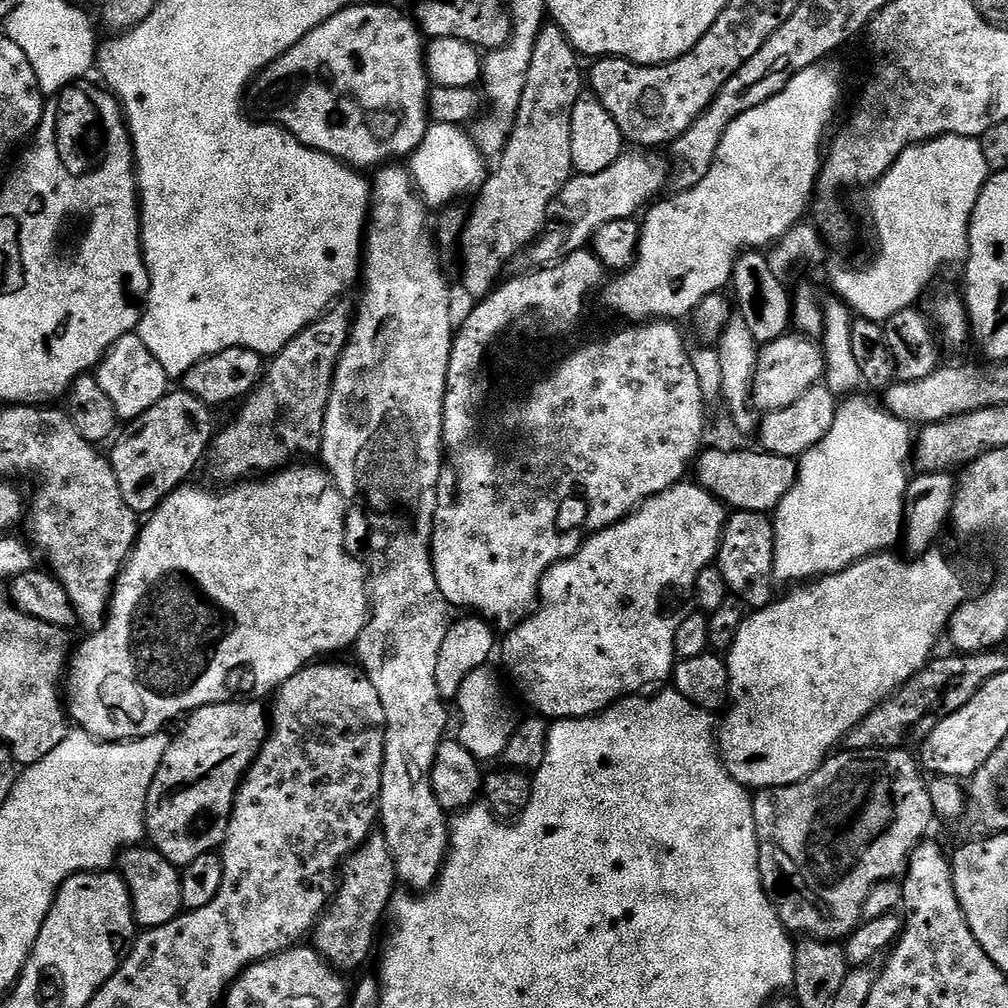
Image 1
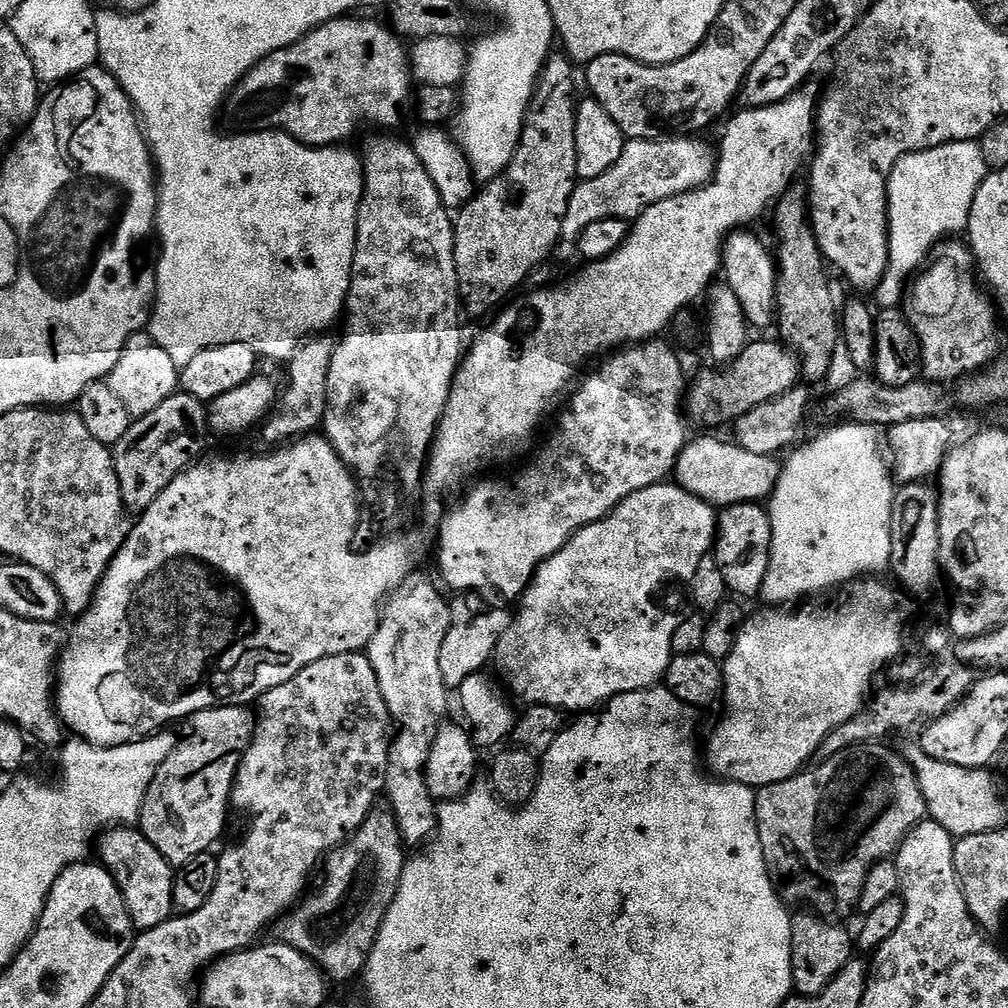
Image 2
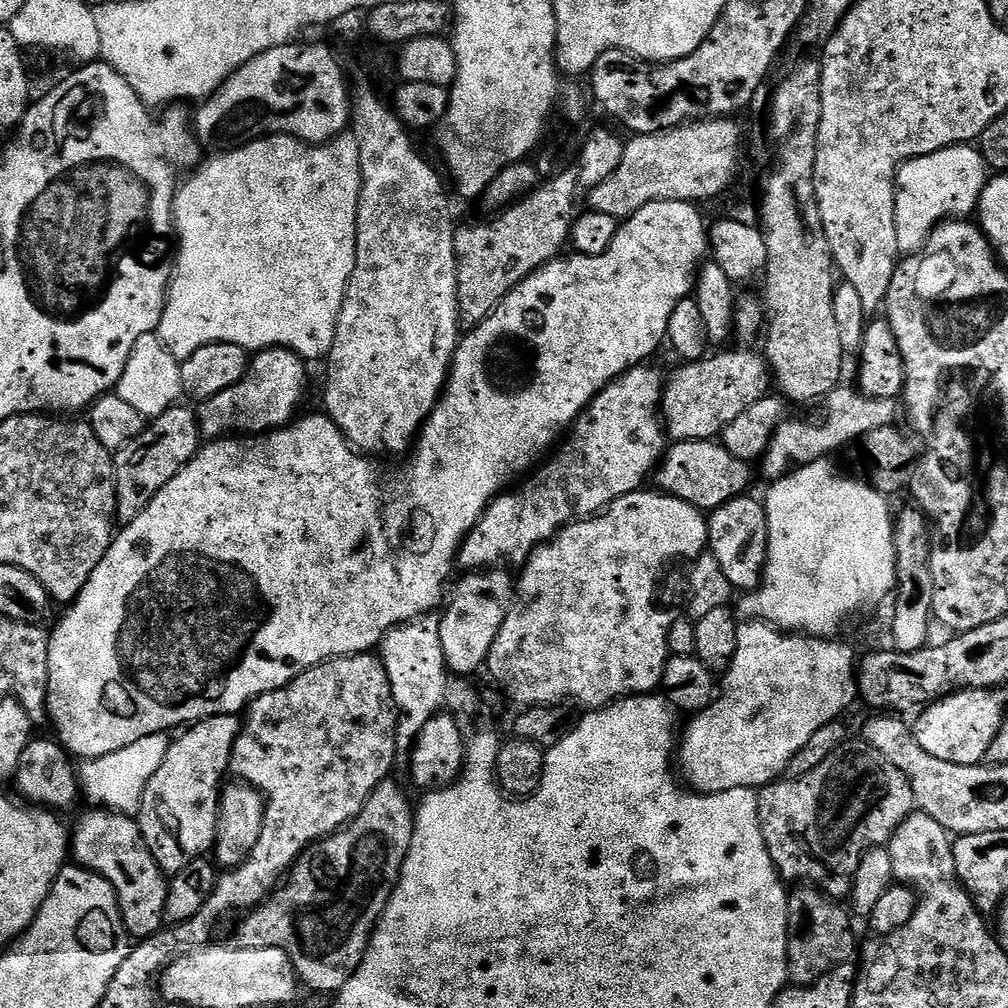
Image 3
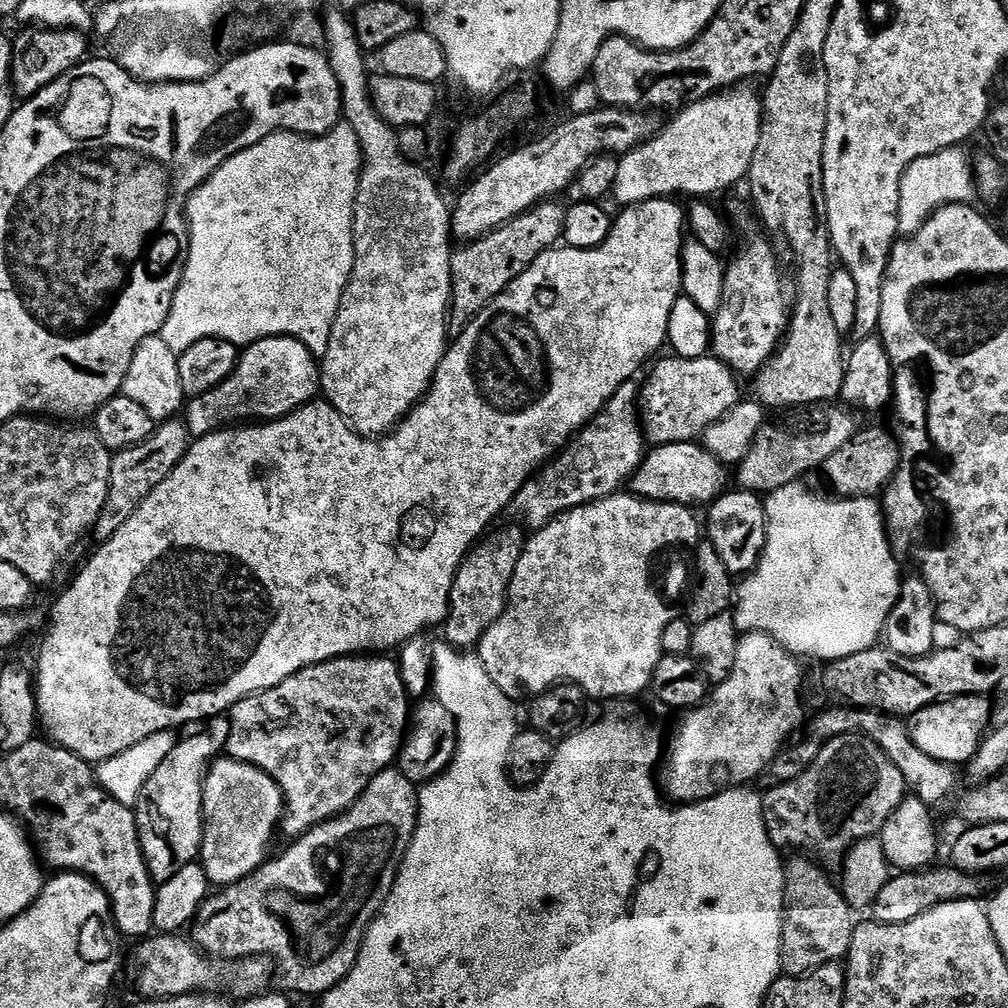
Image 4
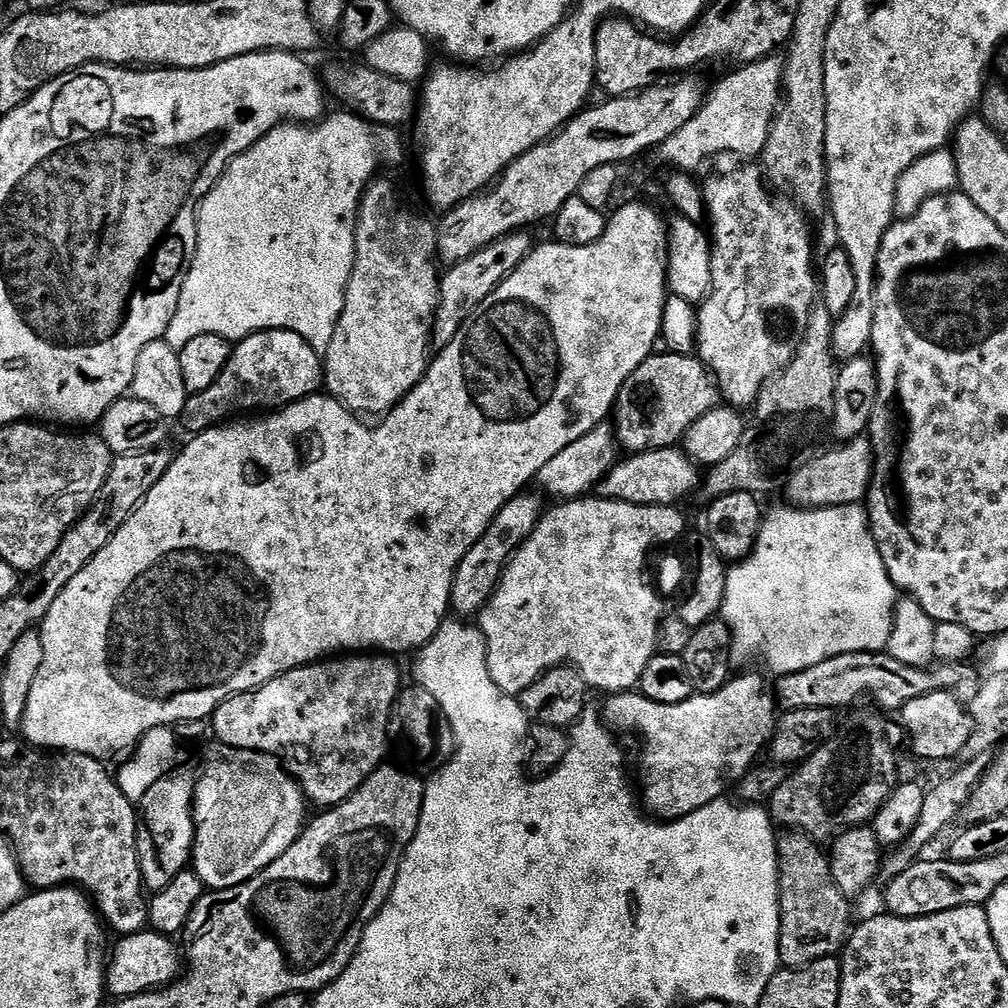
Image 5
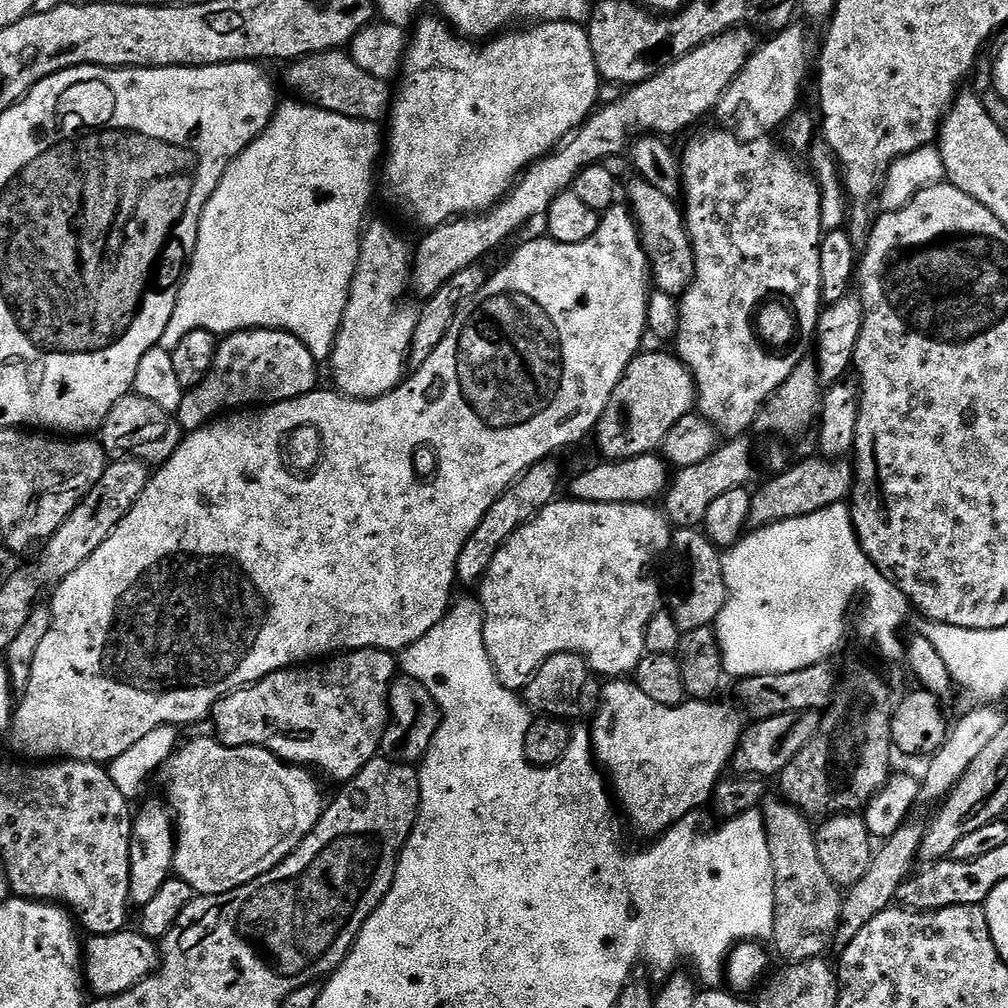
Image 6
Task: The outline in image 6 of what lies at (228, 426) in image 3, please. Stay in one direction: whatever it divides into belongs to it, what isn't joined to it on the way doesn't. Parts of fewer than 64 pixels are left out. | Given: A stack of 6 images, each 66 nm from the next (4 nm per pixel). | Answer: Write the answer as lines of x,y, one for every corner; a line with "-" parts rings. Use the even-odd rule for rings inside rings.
275,328
233,332
217,343
210,374
206,374
198,387
185,391
182,406
178,406
174,419
185,433
197,432
213,418
229,410
248,410
253,406
293,400
317,391
316,368
318,361
310,354
308,347
289,332
278,332

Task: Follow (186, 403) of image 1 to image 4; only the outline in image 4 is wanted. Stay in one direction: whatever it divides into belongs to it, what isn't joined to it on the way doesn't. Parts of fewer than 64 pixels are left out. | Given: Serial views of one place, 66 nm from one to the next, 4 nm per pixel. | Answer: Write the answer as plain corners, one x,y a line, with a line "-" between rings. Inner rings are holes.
173,418
163,421
152,436
141,444
136,444
133,448
119,449
113,455
106,506
102,506
102,514
98,514
98,522
94,529
97,541
106,541
114,534
118,534
118,530
122,530
126,518
130,518
130,514
138,510
140,503
174,471
178,462
182,462
182,458
188,453
189,443
187,424
183,419

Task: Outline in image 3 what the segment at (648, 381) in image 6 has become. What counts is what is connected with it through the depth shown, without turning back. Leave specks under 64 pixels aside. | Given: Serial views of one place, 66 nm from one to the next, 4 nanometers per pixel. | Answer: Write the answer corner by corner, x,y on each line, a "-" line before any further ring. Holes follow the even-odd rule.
759,351
756,352
724,352
721,356
709,355
707,358
681,363
681,368
672,377
667,377
662,393
662,423
667,435
673,441
716,440
724,428
730,426
744,410
748,410
750,406
769,395
768,361

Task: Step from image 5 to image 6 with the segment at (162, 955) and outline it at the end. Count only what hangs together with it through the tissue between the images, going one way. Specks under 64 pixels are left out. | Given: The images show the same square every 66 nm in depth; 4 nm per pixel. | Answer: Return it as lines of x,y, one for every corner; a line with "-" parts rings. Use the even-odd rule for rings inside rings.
125,930
105,936
89,935
82,952
84,978
91,995
96,998
117,996
138,986
138,982
157,971
159,962
157,941
146,938
138,930

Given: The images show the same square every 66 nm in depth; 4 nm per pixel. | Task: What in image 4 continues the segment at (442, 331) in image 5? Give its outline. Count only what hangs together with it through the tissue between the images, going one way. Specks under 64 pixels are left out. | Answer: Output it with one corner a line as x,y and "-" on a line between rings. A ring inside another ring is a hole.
545,202
532,211
506,222
498,230
486,234
477,240
461,243
452,253
452,303
448,313
448,334
455,338
462,334
462,330
476,315
484,309
491,300
498,298
498,294
506,291
510,285
528,269
543,252
561,243
564,234
565,205
560,202

